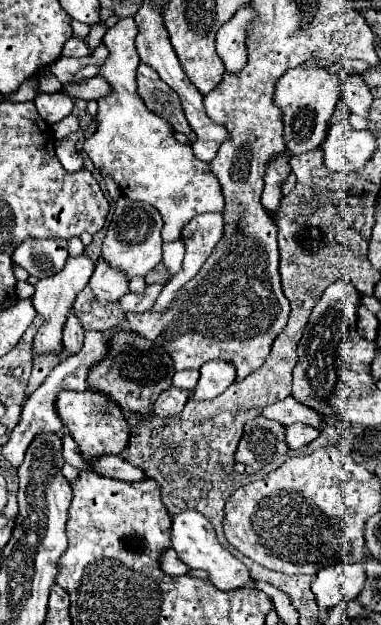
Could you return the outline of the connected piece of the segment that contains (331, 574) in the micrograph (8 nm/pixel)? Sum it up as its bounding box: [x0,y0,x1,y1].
[313,563,365,609]

